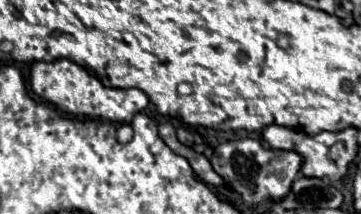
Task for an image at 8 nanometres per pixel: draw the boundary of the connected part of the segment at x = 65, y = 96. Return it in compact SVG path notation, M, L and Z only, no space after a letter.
M57 59L51 63L33 63L31 89L45 101L57 105L69 115L87 115L93 119L107 119L113 123L131 123L137 113L149 105L149 97L141 89L113 89L105 87L95 75L89 75L71 59Z

